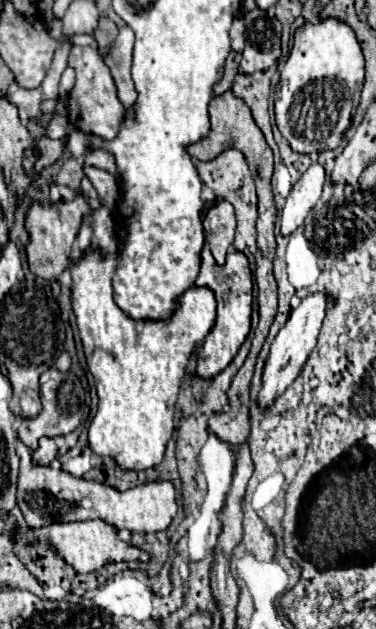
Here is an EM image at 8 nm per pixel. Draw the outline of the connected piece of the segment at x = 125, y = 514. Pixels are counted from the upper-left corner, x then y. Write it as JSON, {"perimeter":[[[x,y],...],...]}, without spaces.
{"perimeter":[[[20,440],[16,442],[16,454],[20,458],[18,474],[18,506],[30,528],[42,528],[52,522],[76,522],[100,518],[114,528],[126,528],[130,532],[160,532],[166,530],[178,510],[172,482],[150,482],[126,492],[118,492],[100,482],[78,480],[64,470],[52,470],[50,466],[34,466],[30,460],[30,448]]]}

